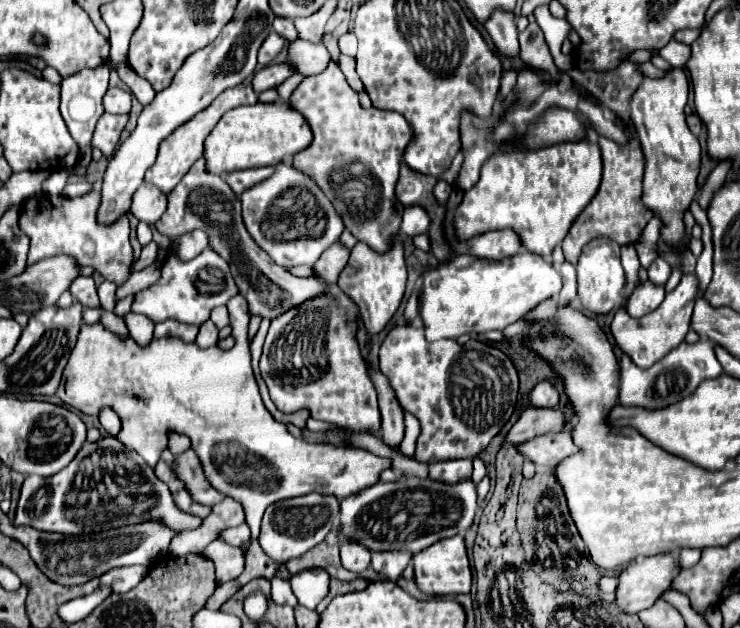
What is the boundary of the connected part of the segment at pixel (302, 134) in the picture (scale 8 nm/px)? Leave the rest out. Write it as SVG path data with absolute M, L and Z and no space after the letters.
M258 101L256 105L236 107L218 121L218 125L206 139L204 157L208 161L208 171L222 175L252 167L268 167L268 165L274 167L284 159L294 157L294 153L304 151L310 143L312 129L300 111L290 109L290 105L284 101L274 103Z

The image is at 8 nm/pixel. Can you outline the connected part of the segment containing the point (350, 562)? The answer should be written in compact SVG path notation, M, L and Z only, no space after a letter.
M342 541L340 557L342 557L342 565L348 571L362 573L364 569L370 567L370 553L368 553L368 549L364 549L364 545L356 545L356 541Z

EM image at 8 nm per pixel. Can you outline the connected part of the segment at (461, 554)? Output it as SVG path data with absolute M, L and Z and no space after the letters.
M462 535L442 539L428 549L420 551L414 555L414 573L416 573L416 583L422 593L426 595L454 595L454 593L470 593L472 587L472 571L470 571L470 561L466 557L466 545Z

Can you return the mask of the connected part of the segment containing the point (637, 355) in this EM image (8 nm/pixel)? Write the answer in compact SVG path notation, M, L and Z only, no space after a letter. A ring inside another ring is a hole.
M690 273L690 275L682 275L682 281L673 291L666 294L664 301L655 311L640 319L628 317L624 307L620 307L612 321L612 335L618 343L618 347L638 367L648 369L650 365L654 365L654 361L658 361L660 357L664 357L668 351L672 351L674 347L678 347L684 341L684 337L690 329L690 317L692 317L692 307L694 307L696 297L698 297L698 277L694 273ZM640 327L641 333L632 332L638 331Z

